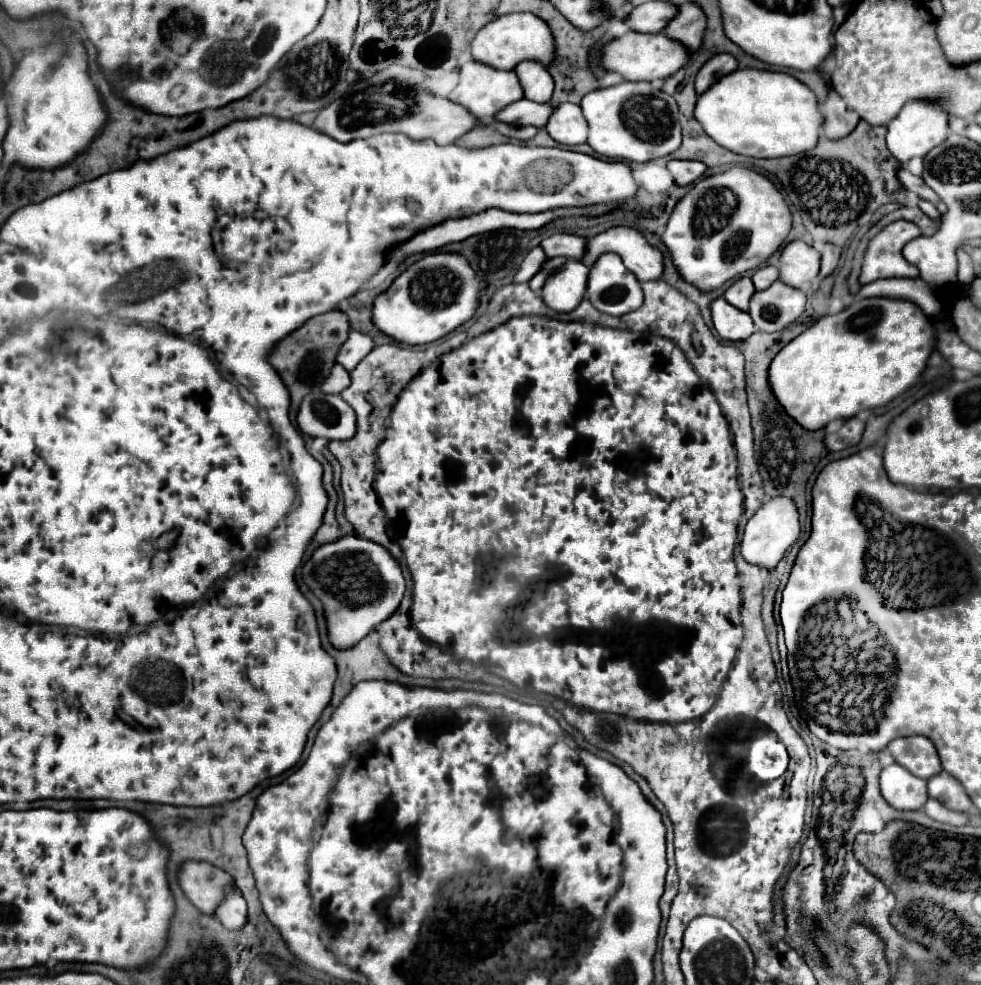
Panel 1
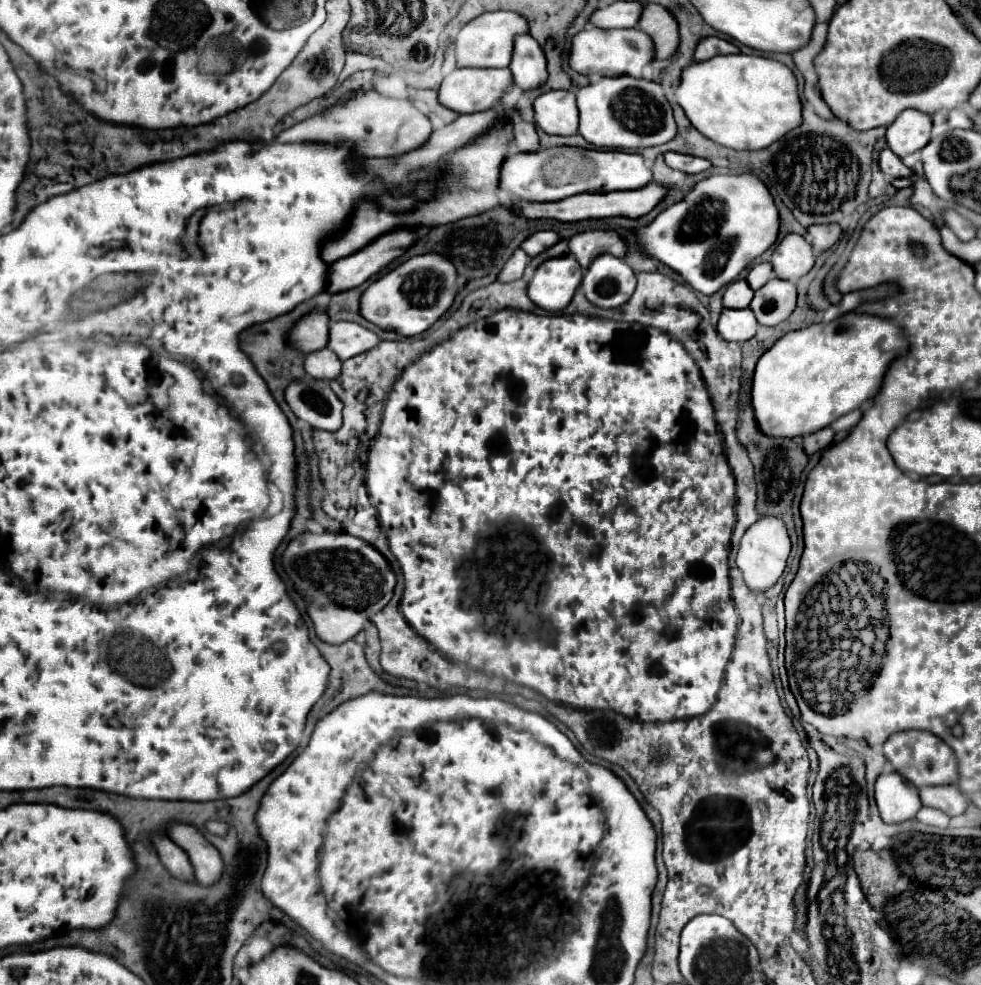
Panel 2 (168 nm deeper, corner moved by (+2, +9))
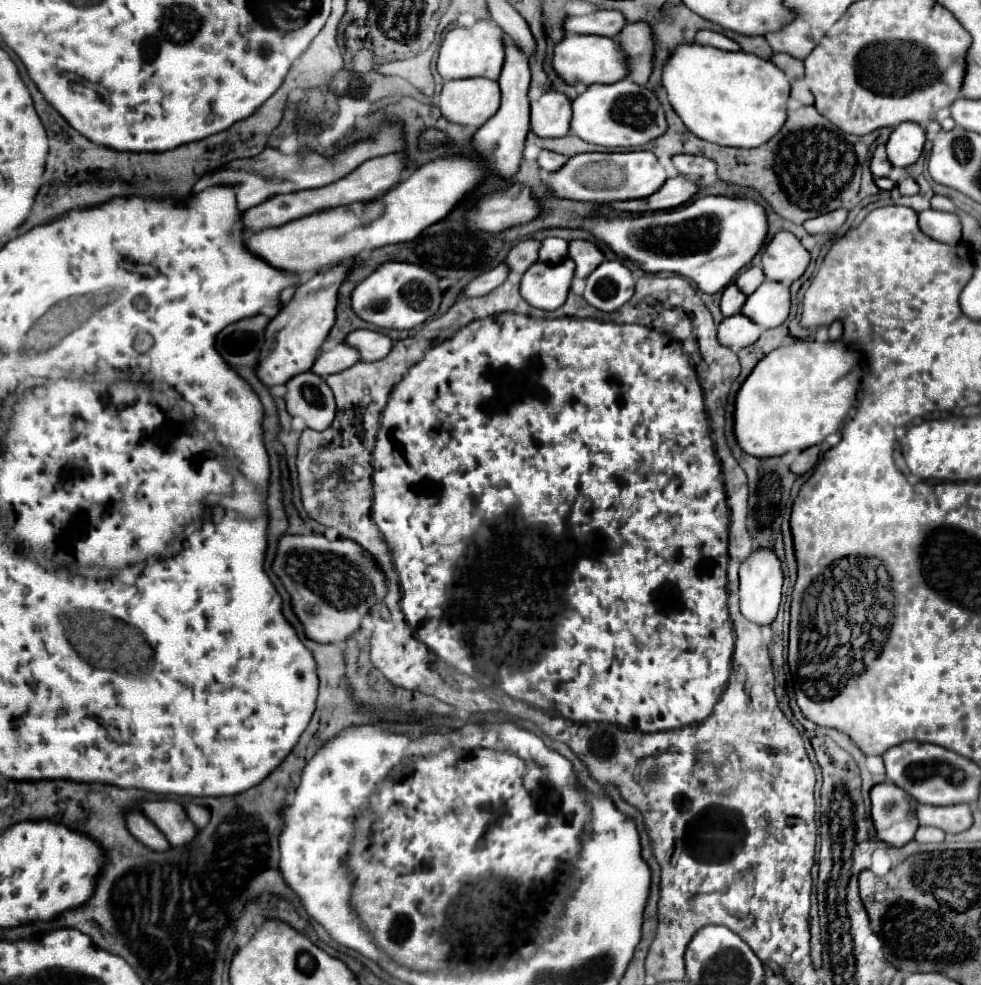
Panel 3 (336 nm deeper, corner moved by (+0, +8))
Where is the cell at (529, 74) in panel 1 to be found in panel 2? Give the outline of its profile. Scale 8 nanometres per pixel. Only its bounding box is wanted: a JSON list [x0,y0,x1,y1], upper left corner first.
[509,33,547,91]

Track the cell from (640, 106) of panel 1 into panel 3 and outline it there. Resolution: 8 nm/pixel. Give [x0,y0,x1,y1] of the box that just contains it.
[571,78,667,148]

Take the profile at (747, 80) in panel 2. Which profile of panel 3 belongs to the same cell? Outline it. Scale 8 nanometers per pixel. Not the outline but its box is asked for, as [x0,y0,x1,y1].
[663,46,791,148]

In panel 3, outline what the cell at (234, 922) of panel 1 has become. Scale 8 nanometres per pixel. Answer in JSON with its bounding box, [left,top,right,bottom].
[141,800,199,848]

